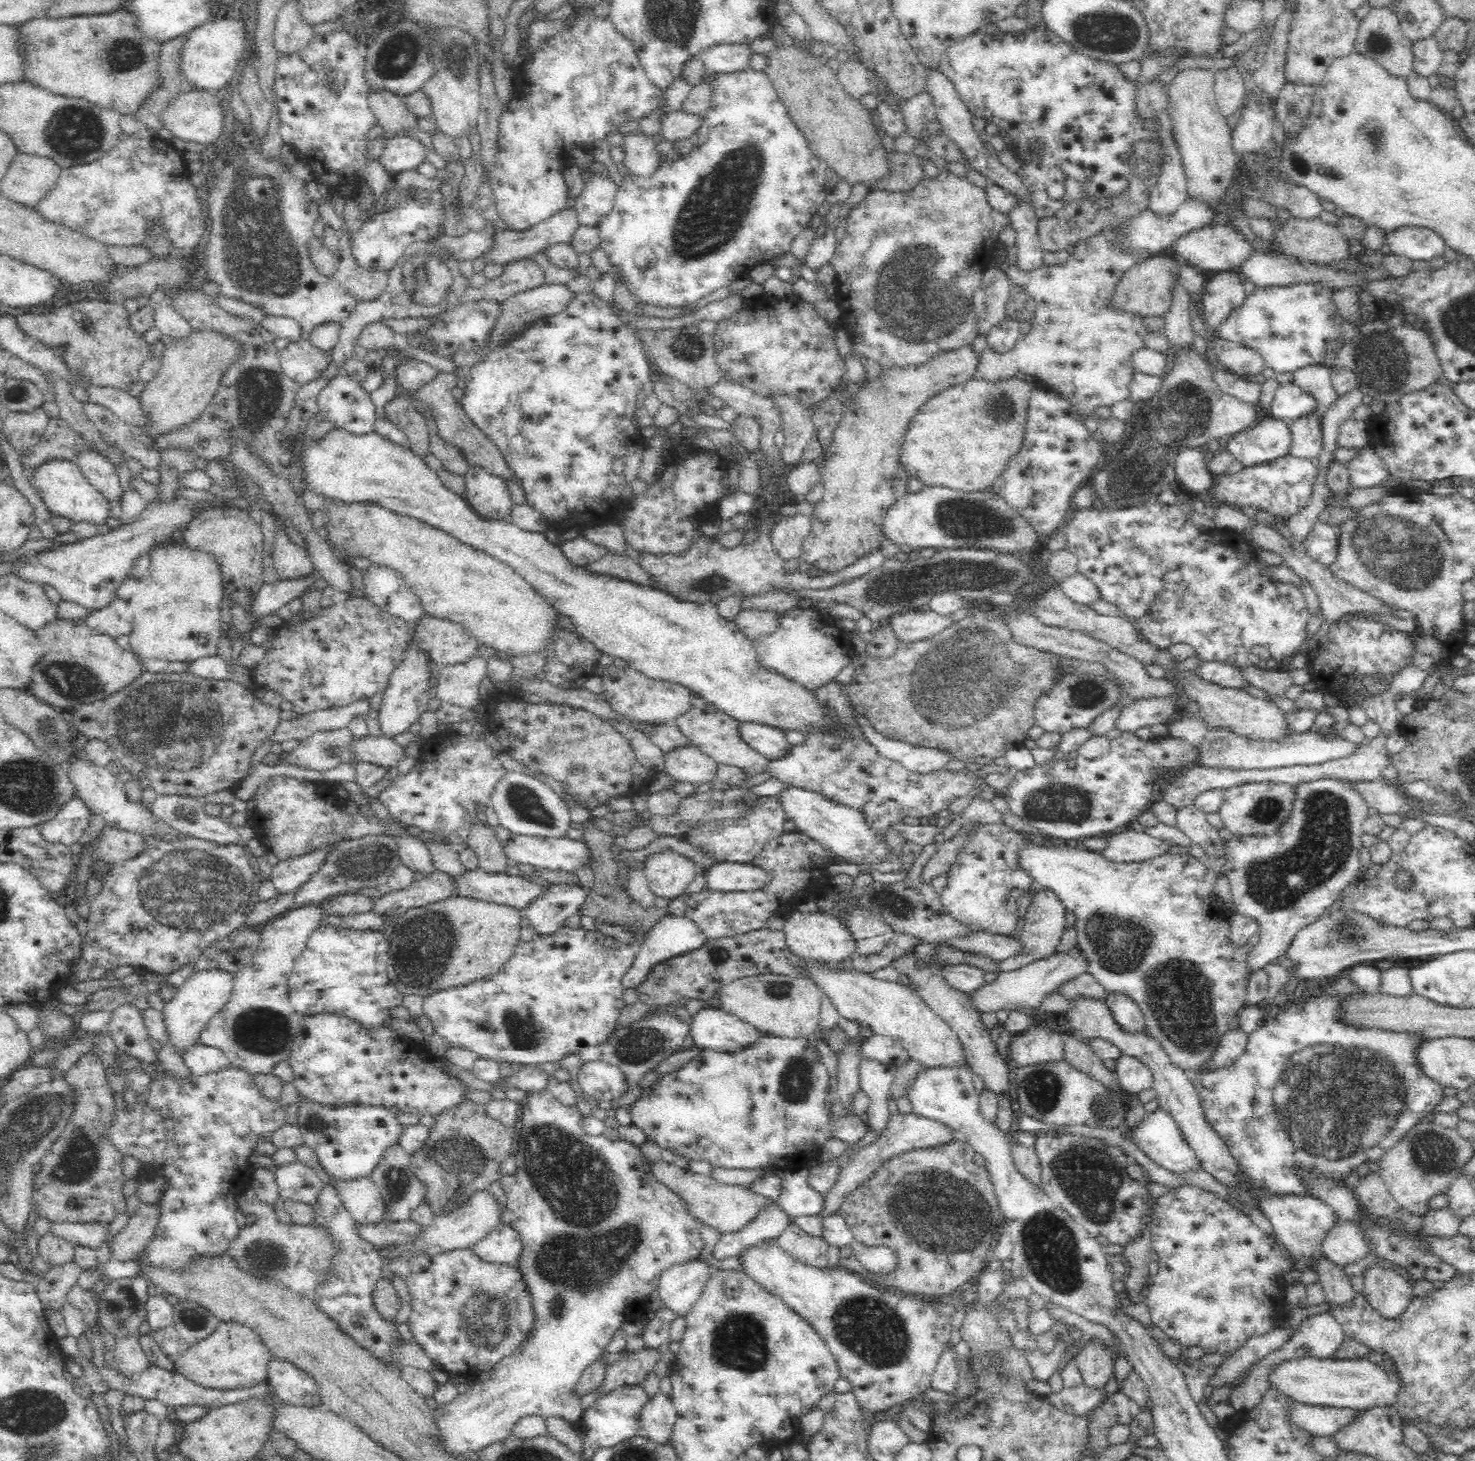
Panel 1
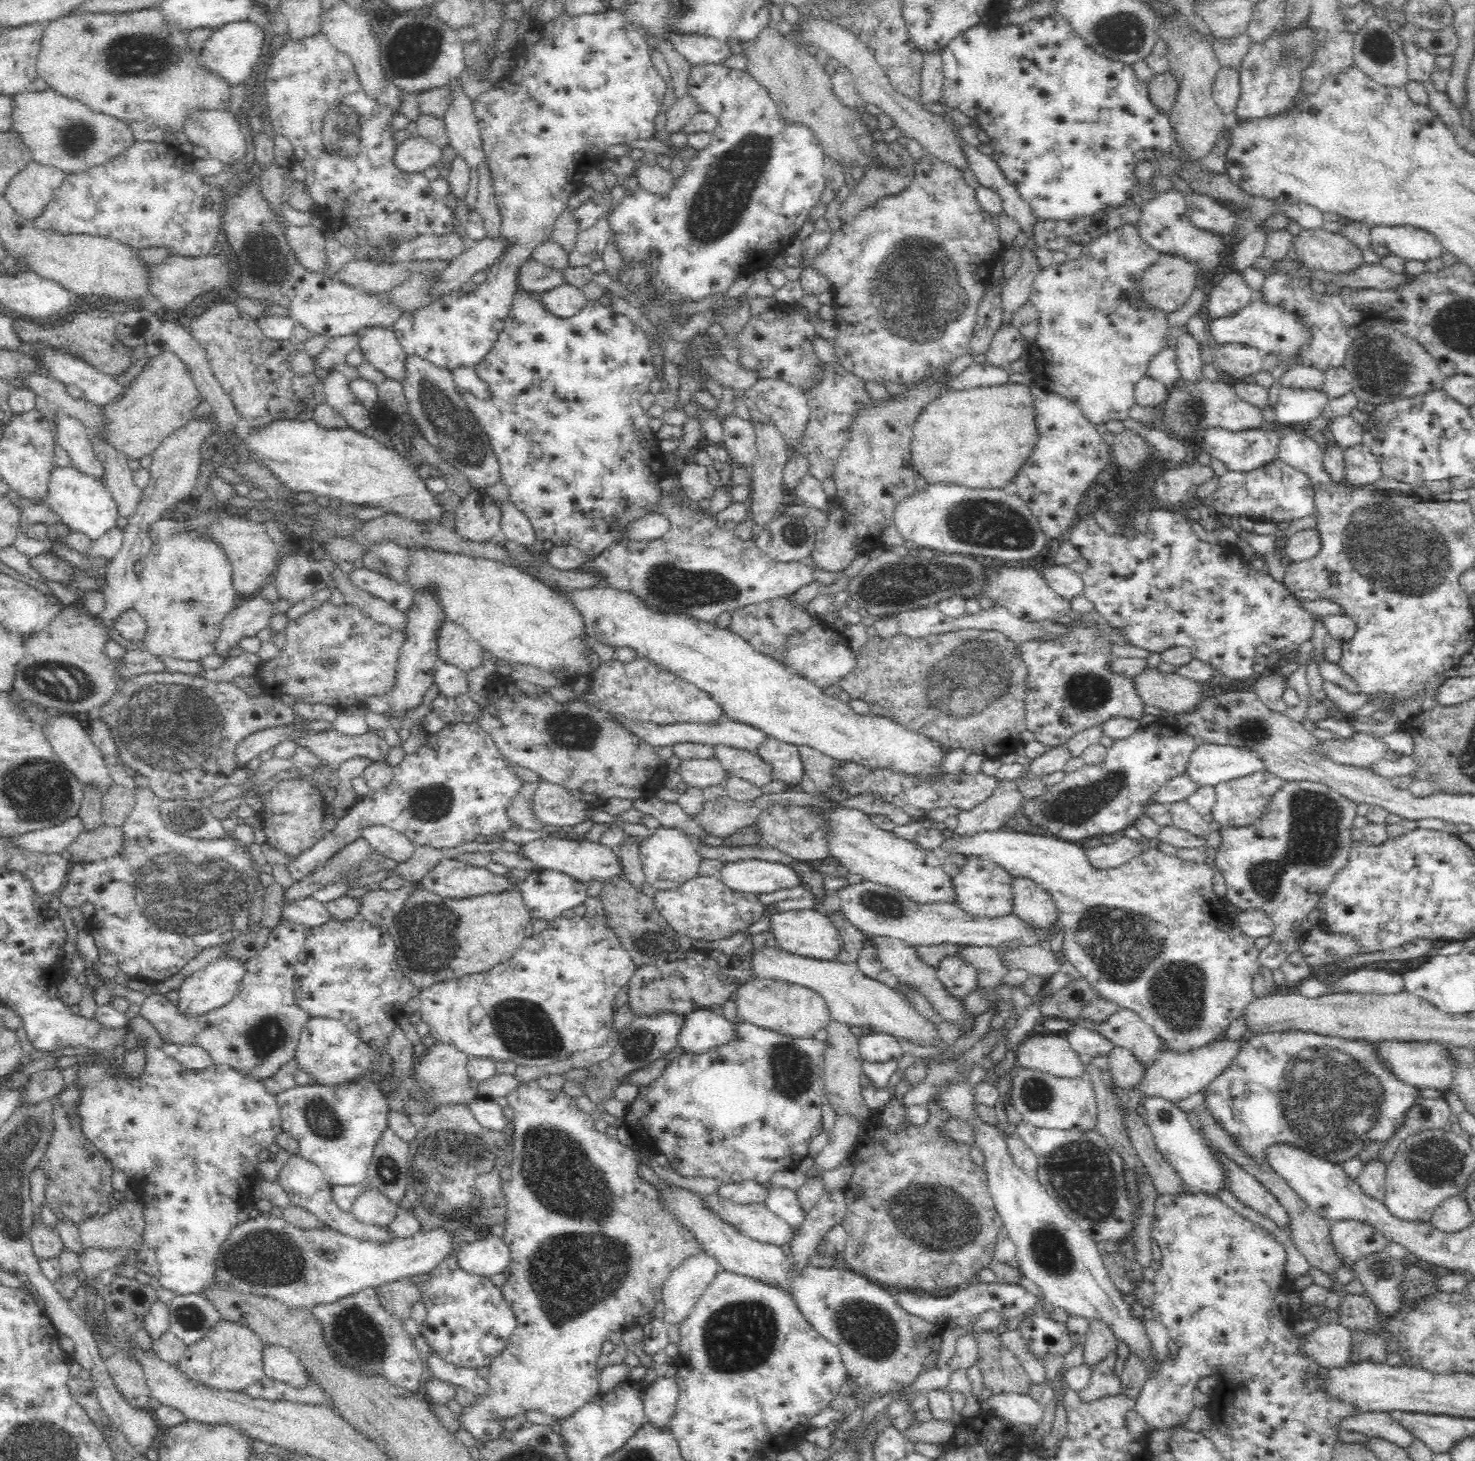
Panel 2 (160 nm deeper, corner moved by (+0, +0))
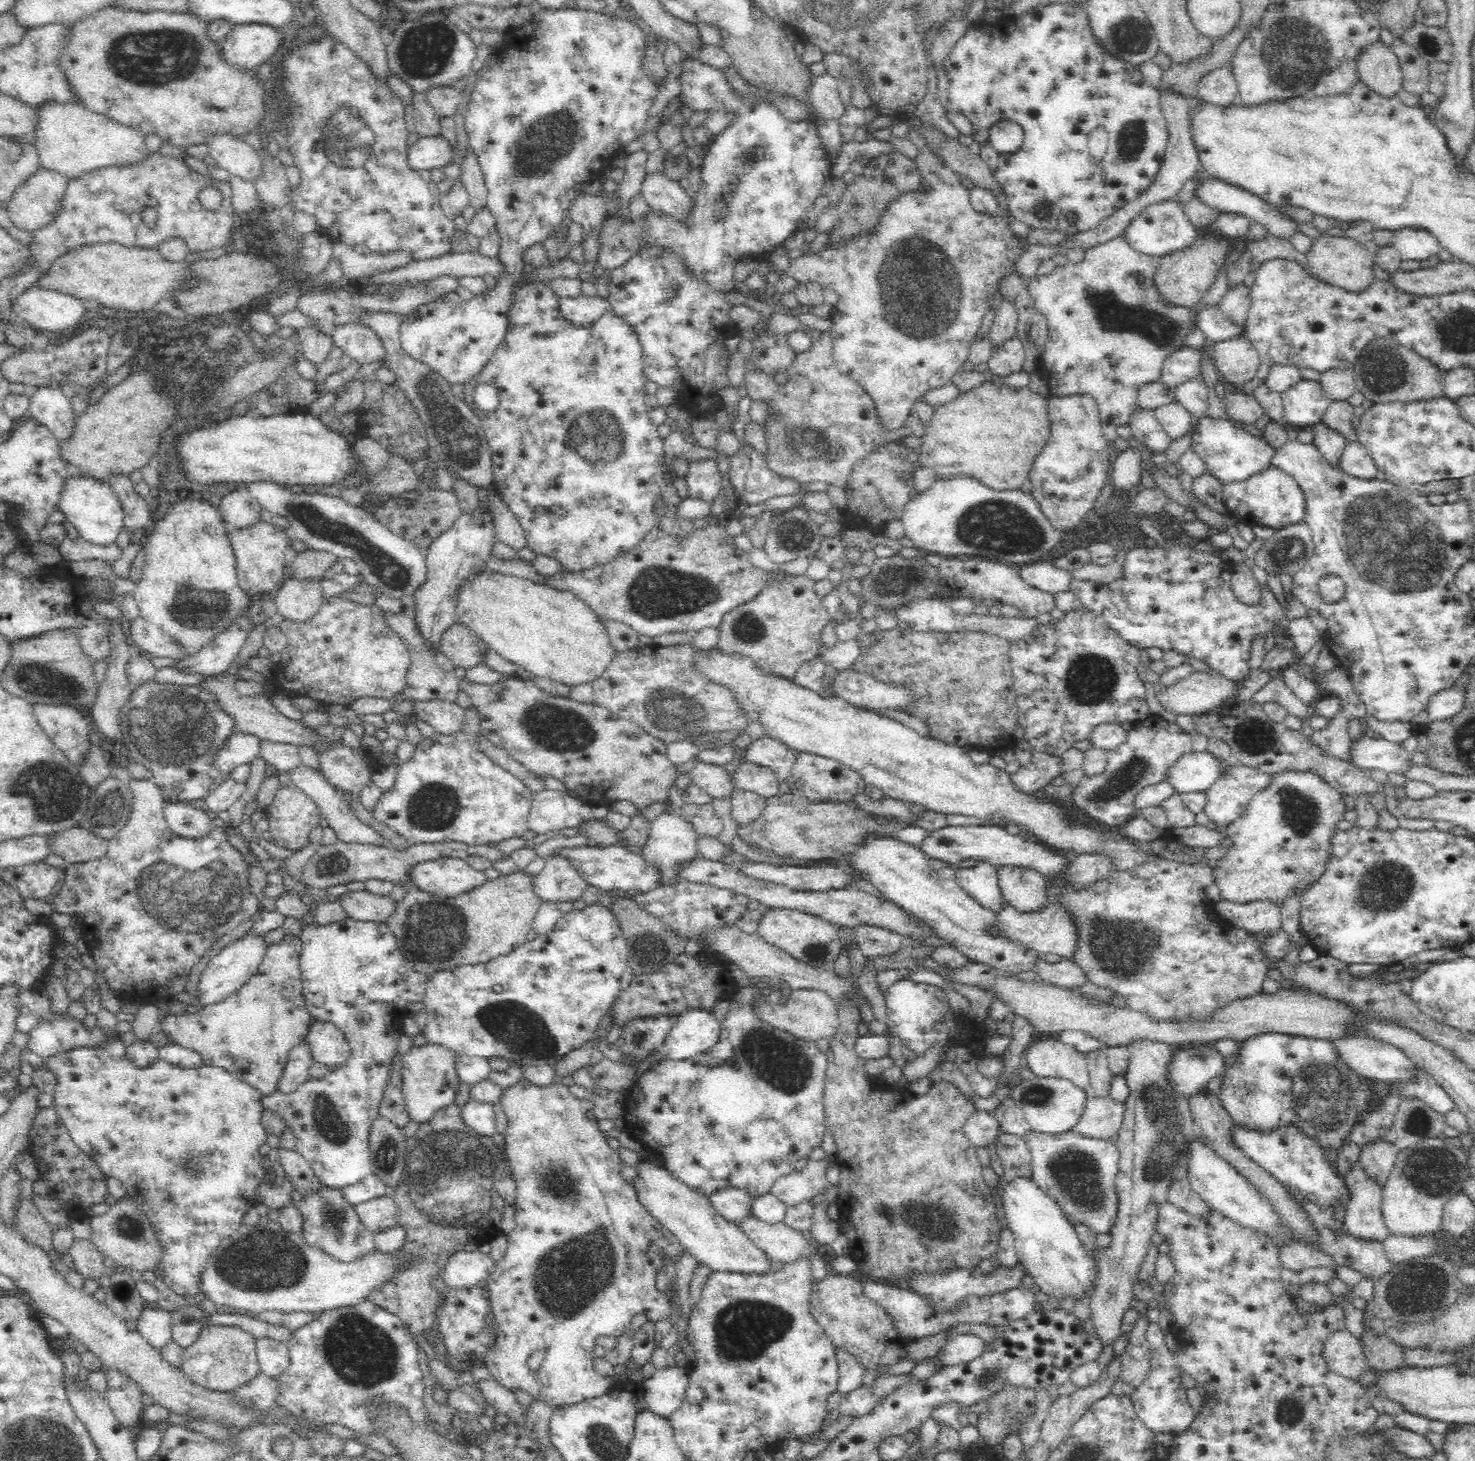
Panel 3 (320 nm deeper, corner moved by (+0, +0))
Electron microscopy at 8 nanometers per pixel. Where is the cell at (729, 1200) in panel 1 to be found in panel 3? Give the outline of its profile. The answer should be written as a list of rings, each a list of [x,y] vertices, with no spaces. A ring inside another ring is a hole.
[[[754,1214],[740,1219],[737,1224],[756,1246],[768,1253],[772,1262],[787,1263],[800,1255],[816,1254],[816,1248],[802,1237],[802,1231],[794,1229],[788,1223],[768,1223]]]

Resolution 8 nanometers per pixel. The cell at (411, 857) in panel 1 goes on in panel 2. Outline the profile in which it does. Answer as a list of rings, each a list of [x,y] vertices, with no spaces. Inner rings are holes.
[[[386,825],[366,826],[359,832],[359,836],[364,837],[372,848],[378,849],[382,855],[397,863],[410,860],[418,845],[408,836]]]

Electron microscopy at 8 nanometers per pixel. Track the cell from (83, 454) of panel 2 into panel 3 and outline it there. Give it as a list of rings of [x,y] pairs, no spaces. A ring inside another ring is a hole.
[[[38,387],[30,397],[27,416],[45,424],[59,443],[68,443],[78,422],[70,399],[63,395],[60,388]]]

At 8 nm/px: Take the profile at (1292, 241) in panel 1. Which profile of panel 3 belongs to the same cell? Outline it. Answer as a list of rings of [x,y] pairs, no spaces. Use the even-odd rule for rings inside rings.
[[[1321,233],[1312,239],[1312,244],[1306,254],[1309,271],[1320,280],[1348,289],[1350,292],[1358,292],[1373,281],[1373,255],[1368,252],[1364,243],[1346,236],[1329,236]]]

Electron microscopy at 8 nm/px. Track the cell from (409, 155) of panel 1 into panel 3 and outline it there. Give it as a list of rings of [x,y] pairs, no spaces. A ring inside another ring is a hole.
[[[441,135],[420,137],[406,153],[406,164],[413,171],[442,168],[456,160],[452,145]]]

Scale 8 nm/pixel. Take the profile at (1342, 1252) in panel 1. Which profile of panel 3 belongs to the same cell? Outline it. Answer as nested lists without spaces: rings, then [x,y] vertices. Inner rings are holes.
[[[1359,1164],[1343,1177],[1350,1189],[1350,1202],[1341,1232],[1349,1238],[1382,1243],[1390,1236],[1381,1210],[1381,1188],[1367,1178]]]

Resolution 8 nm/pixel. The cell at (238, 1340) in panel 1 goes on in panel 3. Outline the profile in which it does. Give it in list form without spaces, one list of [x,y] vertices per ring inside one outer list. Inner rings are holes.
[[[210,1324],[200,1332],[200,1336],[188,1348],[184,1349],[180,1369],[190,1381],[204,1388],[235,1392],[261,1373],[256,1340],[257,1338],[240,1327]]]

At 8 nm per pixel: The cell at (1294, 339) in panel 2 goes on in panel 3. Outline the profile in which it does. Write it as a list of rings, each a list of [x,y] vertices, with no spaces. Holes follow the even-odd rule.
[[[1217,305],[1202,308],[1197,314],[1195,327],[1202,330],[1209,344],[1246,335],[1245,325],[1230,321],[1218,310]]]

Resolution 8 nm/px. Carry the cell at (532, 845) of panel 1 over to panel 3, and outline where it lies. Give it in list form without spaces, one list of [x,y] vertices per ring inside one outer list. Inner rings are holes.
[[[622,844],[587,845],[574,848],[556,848],[549,856],[561,856],[587,882],[602,892],[609,890],[637,890],[645,893],[648,889],[658,886],[657,872],[644,862],[642,855],[628,851]]]

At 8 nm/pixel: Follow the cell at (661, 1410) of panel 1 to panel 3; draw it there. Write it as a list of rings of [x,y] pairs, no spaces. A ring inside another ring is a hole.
[[[678,1366],[656,1369],[655,1374],[651,1378],[644,1378],[640,1386],[650,1412],[669,1420],[683,1403],[687,1371]]]

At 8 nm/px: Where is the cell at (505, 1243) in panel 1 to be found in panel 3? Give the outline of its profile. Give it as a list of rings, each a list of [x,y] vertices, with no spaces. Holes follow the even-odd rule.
[[[463,1249],[449,1257],[442,1270],[442,1277],[446,1286],[469,1287],[476,1283],[485,1283],[495,1268],[496,1260],[489,1251],[484,1254],[480,1249],[472,1252]]]

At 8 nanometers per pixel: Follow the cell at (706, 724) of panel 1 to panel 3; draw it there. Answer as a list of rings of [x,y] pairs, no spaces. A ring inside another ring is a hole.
[[[740,761],[730,779],[735,787],[756,792],[766,798],[776,795],[781,783],[771,768],[750,761]]]

